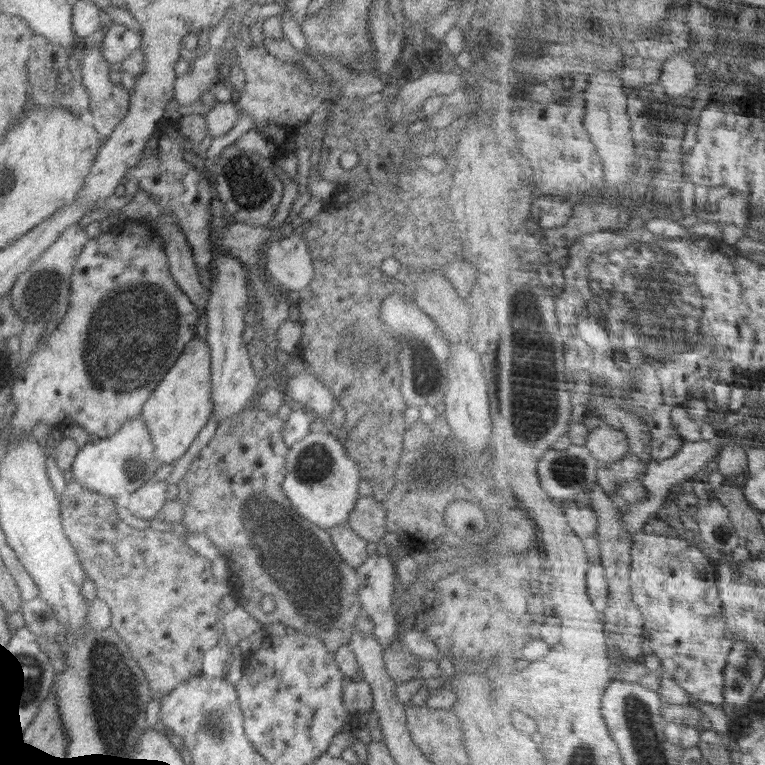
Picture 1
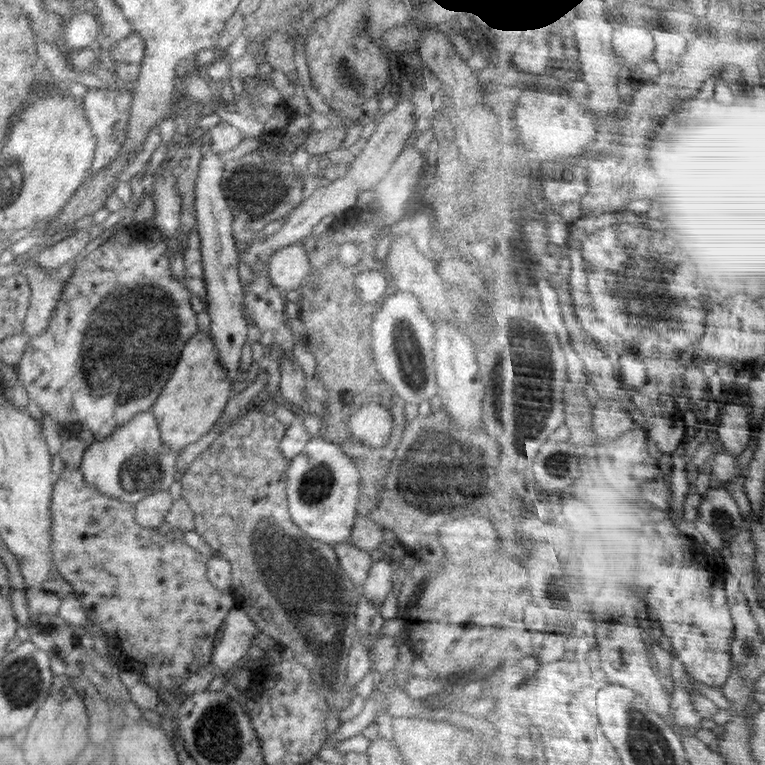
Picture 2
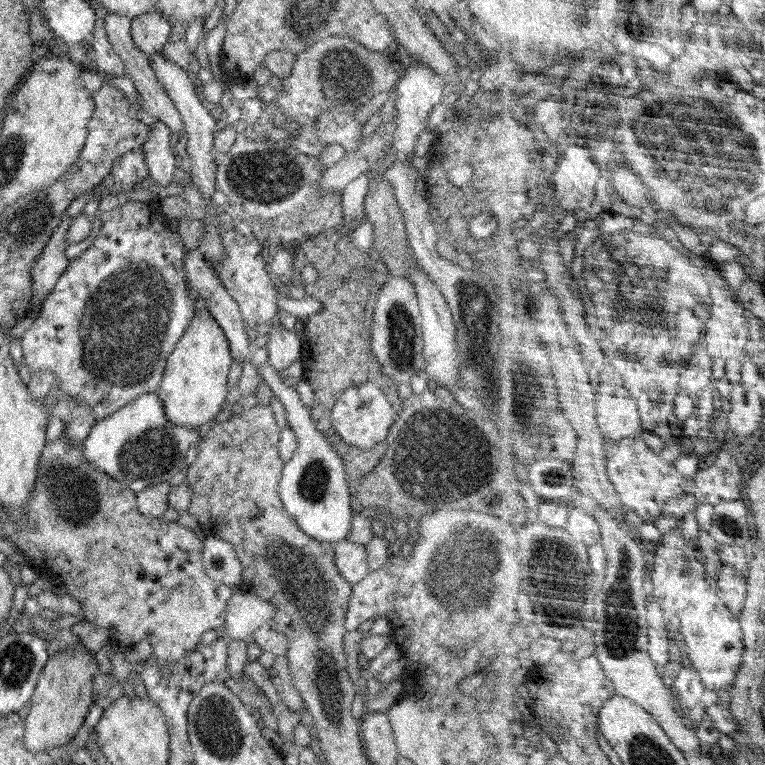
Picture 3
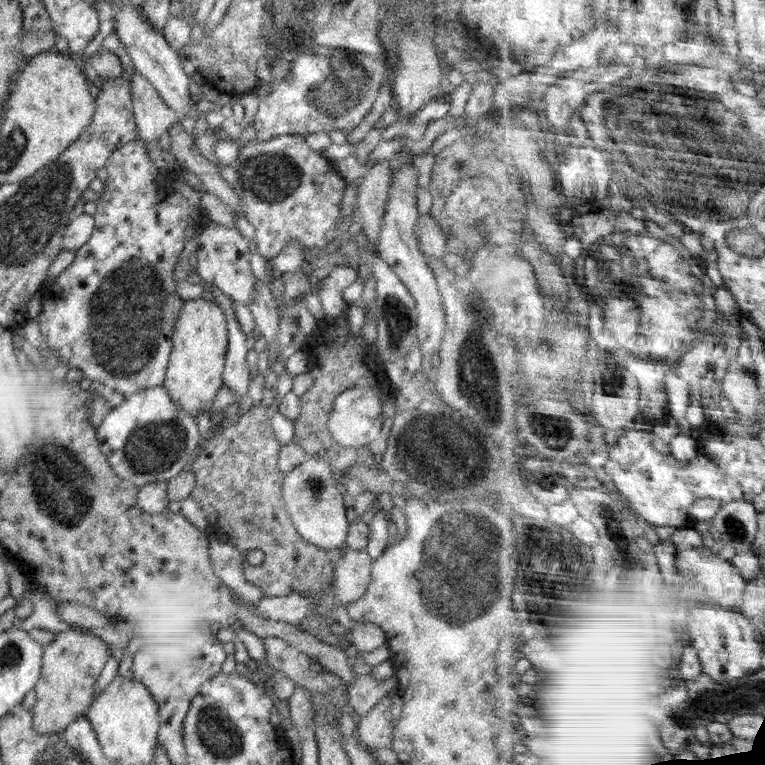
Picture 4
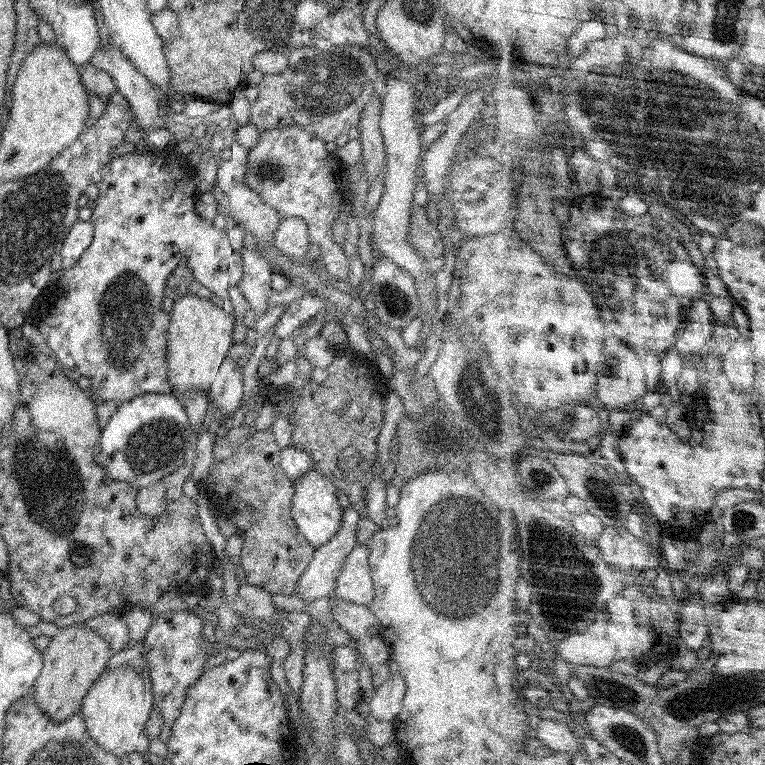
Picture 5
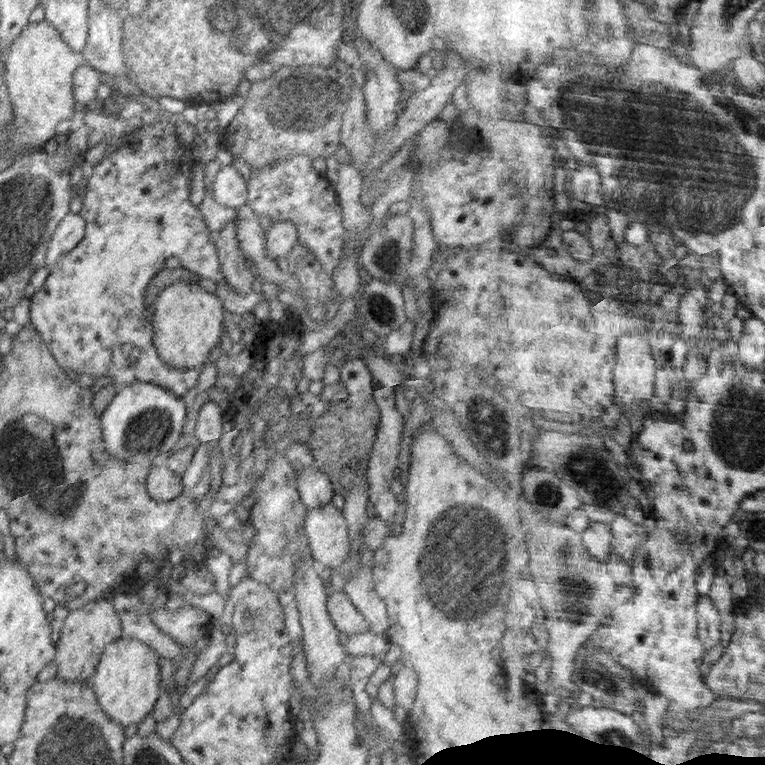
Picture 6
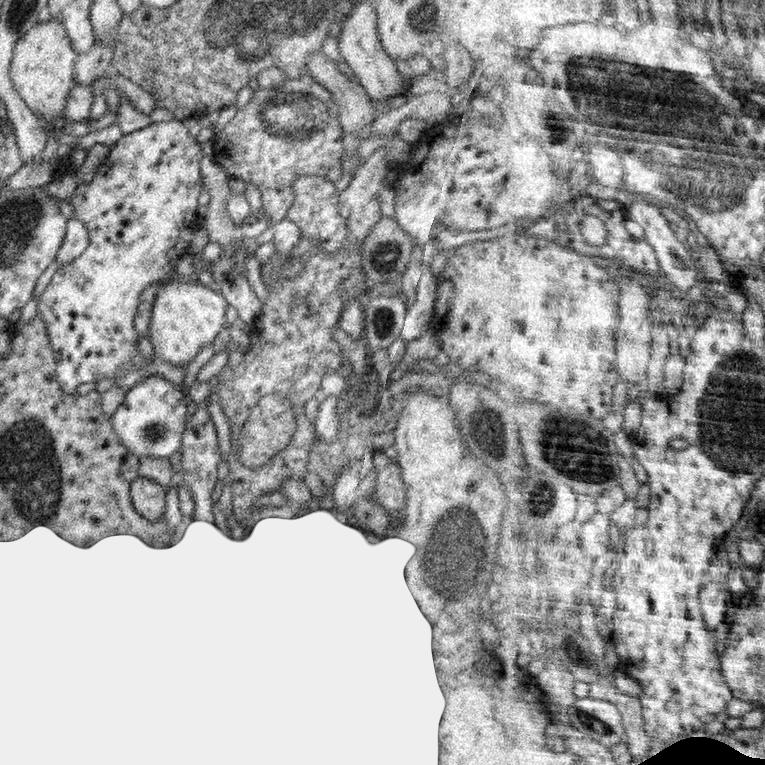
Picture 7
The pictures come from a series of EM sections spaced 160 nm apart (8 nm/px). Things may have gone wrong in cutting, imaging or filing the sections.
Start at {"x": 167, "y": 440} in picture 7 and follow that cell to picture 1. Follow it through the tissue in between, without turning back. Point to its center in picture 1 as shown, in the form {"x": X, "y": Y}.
{"x": 121, "y": 464}

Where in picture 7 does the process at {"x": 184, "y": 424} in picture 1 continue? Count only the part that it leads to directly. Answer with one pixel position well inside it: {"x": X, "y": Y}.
{"x": 186, "y": 316}

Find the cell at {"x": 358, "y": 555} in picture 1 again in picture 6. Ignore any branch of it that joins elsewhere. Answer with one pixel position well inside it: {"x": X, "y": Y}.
{"x": 360, "y": 589}

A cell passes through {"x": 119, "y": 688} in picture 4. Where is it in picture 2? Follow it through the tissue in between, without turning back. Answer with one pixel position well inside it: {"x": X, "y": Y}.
{"x": 144, "y": 757}

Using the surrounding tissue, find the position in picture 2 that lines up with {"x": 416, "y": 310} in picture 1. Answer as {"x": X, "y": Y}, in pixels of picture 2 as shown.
{"x": 418, "y": 319}

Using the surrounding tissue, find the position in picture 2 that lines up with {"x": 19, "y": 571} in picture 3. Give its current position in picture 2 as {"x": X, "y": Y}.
{"x": 21, "y": 580}

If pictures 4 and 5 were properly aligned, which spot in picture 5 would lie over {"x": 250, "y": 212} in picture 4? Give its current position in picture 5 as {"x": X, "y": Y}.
{"x": 251, "y": 203}

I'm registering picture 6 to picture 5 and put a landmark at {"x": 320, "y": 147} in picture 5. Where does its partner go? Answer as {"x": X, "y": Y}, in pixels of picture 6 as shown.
{"x": 310, "y": 160}

